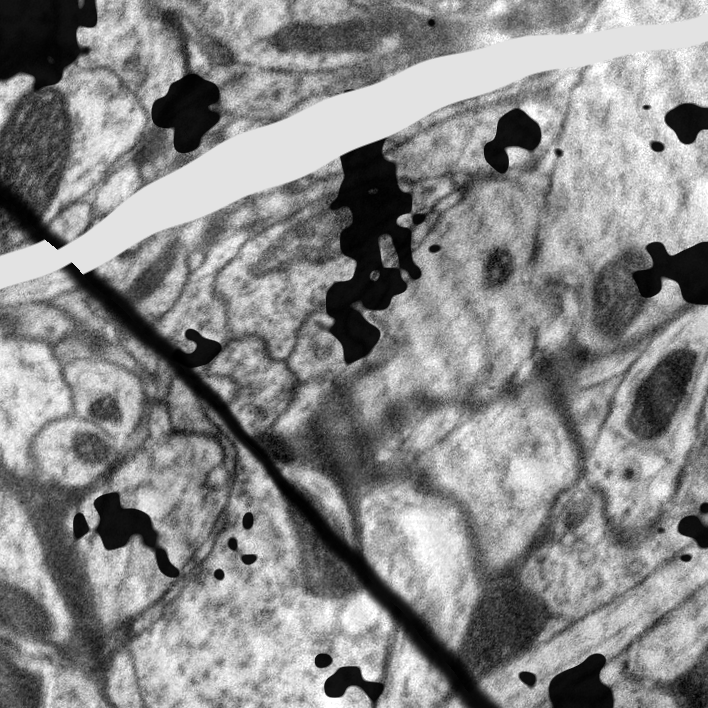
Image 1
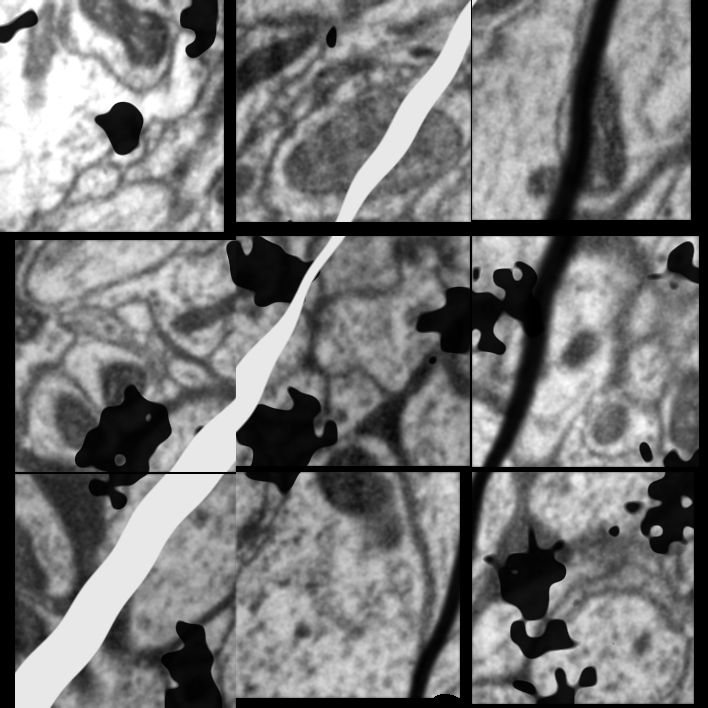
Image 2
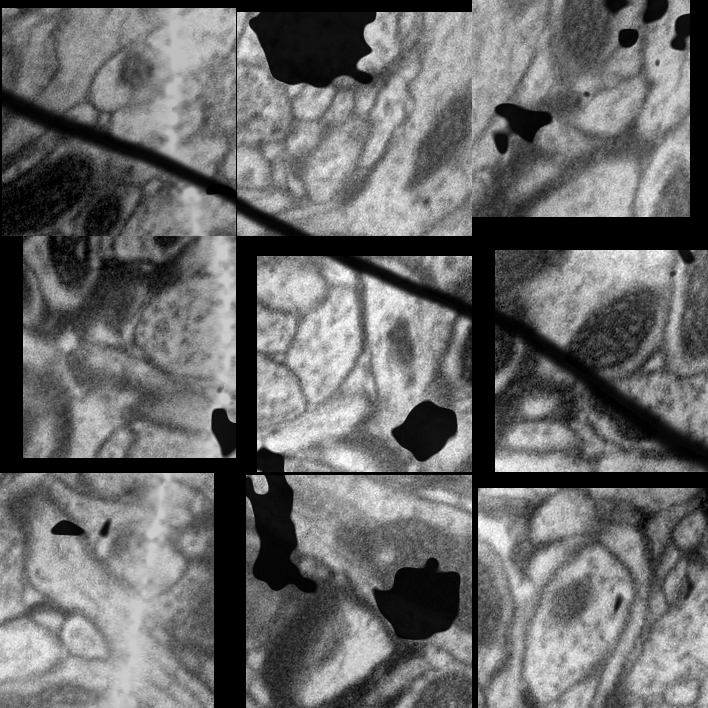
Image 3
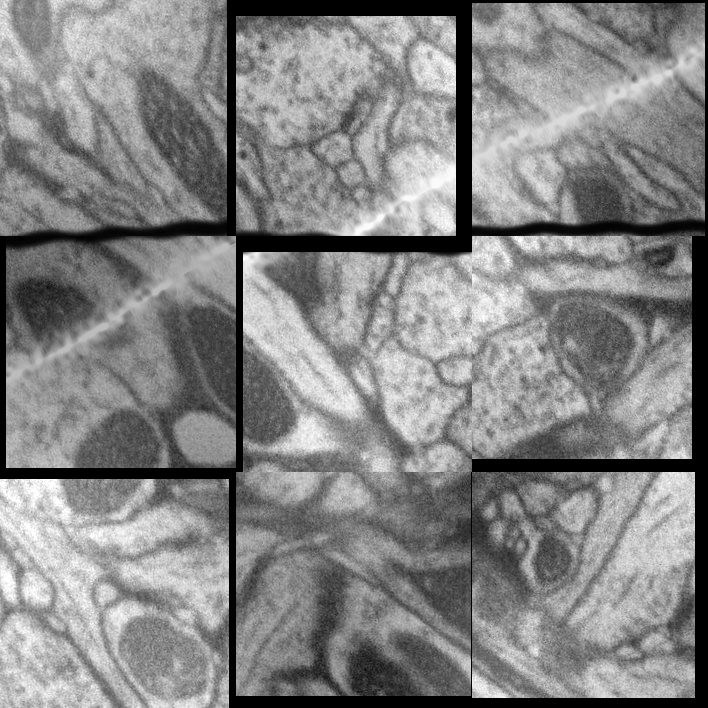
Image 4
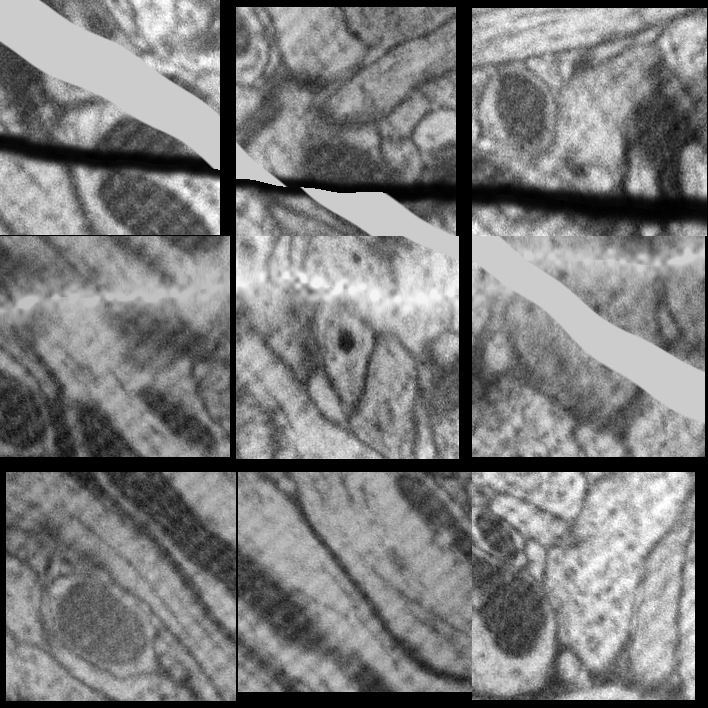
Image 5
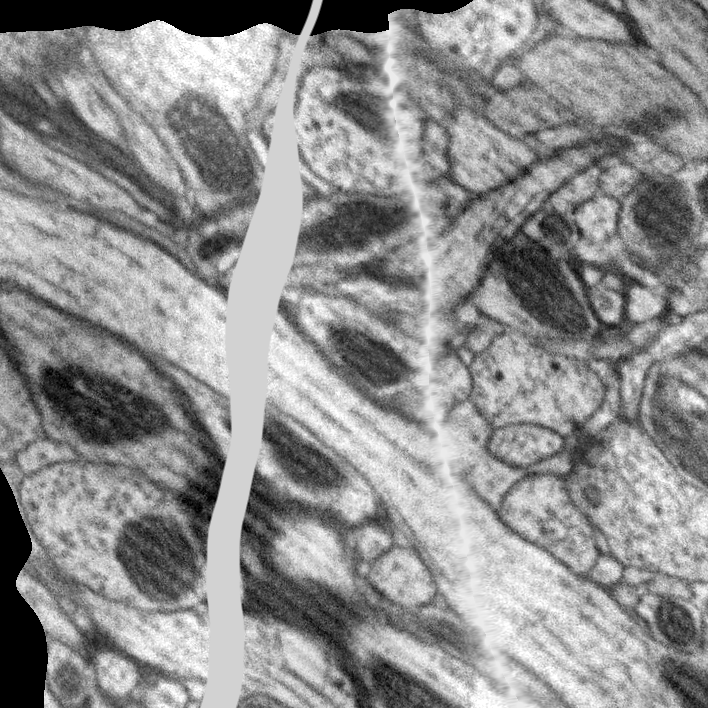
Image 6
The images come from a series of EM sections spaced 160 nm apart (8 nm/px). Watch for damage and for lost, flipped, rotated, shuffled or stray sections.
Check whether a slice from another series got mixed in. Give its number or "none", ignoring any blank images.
none

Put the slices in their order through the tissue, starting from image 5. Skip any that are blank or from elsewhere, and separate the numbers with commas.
5, 6, 4, 3, 2, 1

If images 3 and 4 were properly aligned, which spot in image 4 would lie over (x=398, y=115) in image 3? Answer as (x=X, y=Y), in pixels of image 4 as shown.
(x=248, y=176)

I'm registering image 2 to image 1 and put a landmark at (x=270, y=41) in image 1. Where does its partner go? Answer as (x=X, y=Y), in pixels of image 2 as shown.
(x=275, y=16)

